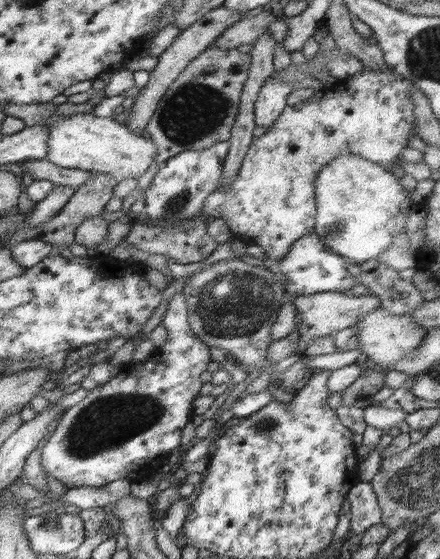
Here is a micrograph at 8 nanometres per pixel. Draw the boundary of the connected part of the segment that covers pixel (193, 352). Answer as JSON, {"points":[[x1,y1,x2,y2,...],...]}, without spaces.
{"points":[[177,293,171,297,167,313,160,325,168,332,167,343,156,349,145,362,132,362,111,381,87,392,87,396,64,412,53,436,43,446,42,469,69,488,100,488,115,480,138,481,159,471,165,455,181,448,182,432,193,417,193,401,199,395,203,381,200,375,207,370,210,349,197,337,189,324,187,296]]}

